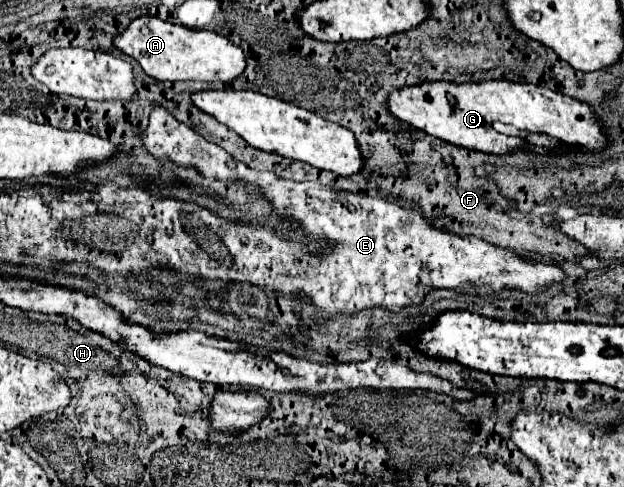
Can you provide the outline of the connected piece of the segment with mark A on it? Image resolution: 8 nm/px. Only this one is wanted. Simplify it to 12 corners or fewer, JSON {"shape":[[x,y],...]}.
{"shape":[[135,18],[115,48],[163,82],[229,84],[241,46],[211,30]]}

